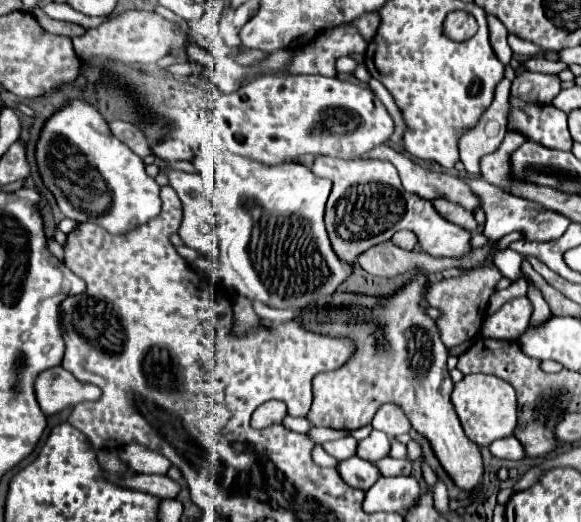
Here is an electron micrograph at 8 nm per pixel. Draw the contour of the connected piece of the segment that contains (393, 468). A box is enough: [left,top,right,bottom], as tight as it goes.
[375,458,411,476]

